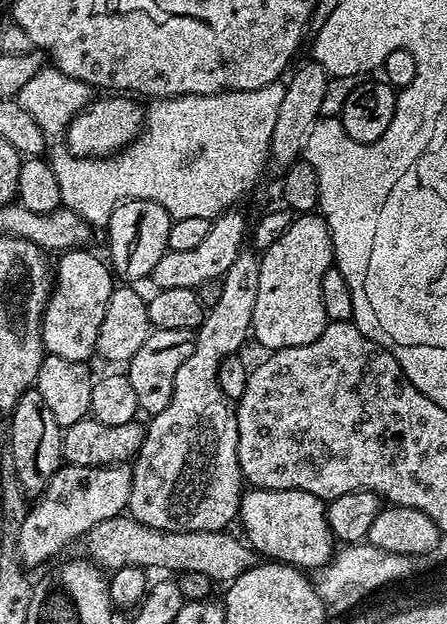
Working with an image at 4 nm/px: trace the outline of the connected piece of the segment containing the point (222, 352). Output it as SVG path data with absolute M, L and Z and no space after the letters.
M243 248L232 268L222 277L220 300L206 311L194 336L192 356L176 372L176 388L164 412L153 415L146 435L132 462L129 517L156 530L221 530L237 519L244 493L242 469L238 463L238 416L231 399L220 392L218 369L224 358L237 355L238 349L251 337L252 312L256 308L256 292L260 280L260 258L253 249Z

